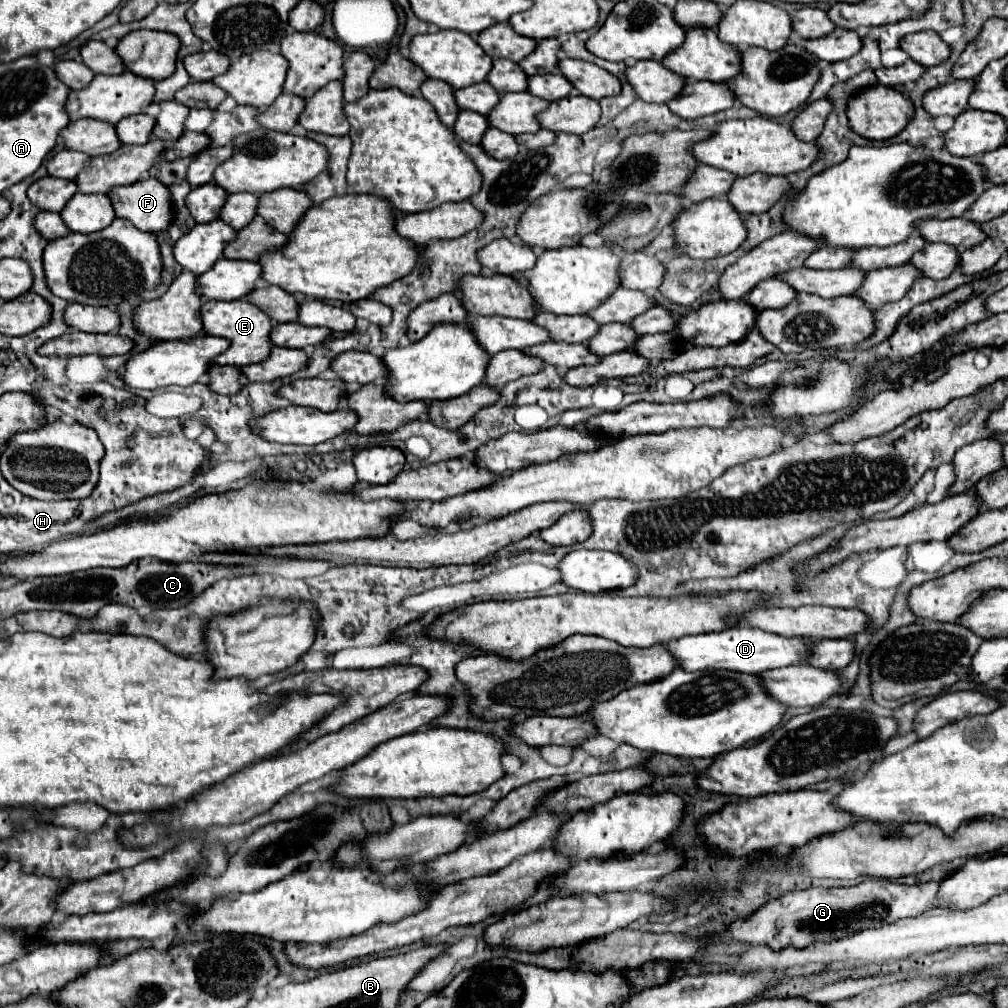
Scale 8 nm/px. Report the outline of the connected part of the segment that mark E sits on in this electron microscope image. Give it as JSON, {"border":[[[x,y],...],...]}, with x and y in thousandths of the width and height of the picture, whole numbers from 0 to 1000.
{"border":[[[204,298],[198,306],[200,312],[200,323],[202,329],[208,333],[218,333],[228,339],[228,345],[212,355],[212,361],[228,361],[228,363],[244,363],[254,361],[266,355],[270,339],[268,339],[268,327],[270,317],[252,302],[246,298],[230,298],[230,300],[216,300],[216,298]]]}

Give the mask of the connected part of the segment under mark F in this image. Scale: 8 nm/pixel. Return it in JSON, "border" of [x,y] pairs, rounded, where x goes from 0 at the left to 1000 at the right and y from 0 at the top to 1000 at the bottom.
{"border":[[[155,177],[137,179],[107,190],[115,216],[129,218],[137,228],[159,230],[171,220],[169,188]]]}

